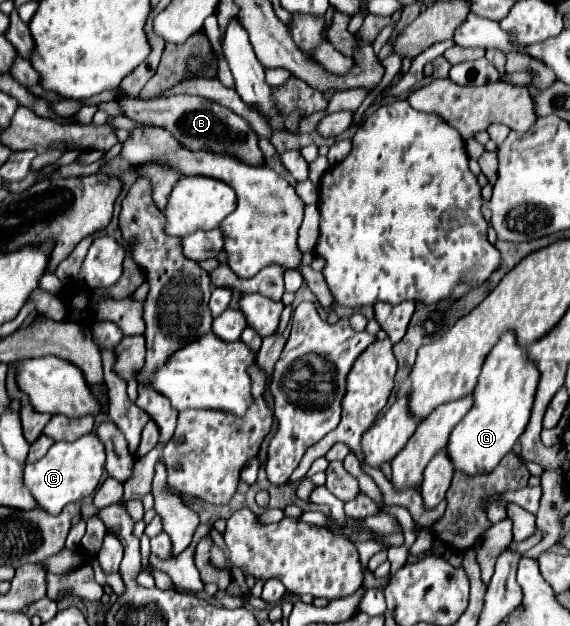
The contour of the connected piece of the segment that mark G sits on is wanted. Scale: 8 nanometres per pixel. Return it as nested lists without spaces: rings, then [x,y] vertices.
[[[505,332],[489,352],[473,390],[475,404],[449,436],[447,452],[455,470],[467,472],[469,476],[491,472],[525,432],[539,384],[539,370],[527,356],[527,348],[519,346],[513,332]]]

